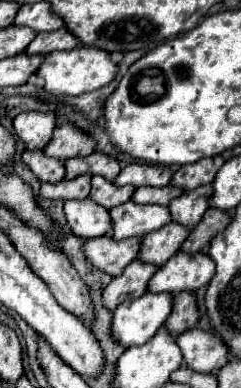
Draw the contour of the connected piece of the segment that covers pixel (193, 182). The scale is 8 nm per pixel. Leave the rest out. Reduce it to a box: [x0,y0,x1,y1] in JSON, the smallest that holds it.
[169,158,217,192]

